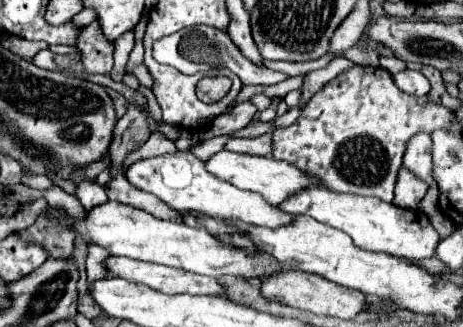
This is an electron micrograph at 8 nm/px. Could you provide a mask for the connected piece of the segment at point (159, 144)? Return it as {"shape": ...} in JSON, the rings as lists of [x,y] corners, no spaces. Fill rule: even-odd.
{"shape":[[[155,131],[151,133],[151,137],[149,137],[149,141],[145,145],[141,145],[137,151],[127,155],[125,167],[131,165],[137,159],[143,159],[143,157],[155,157],[155,155],[161,155],[161,153],[175,153],[175,151],[177,151],[175,143],[171,139],[167,139],[163,133]]]}

